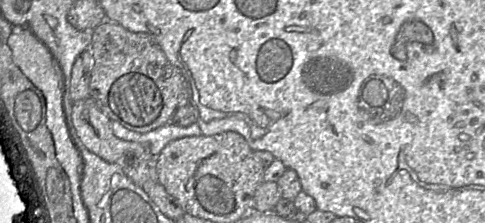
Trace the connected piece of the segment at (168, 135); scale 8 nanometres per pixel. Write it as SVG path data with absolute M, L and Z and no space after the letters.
M111 120L111 128L118 138L142 144L155 157L173 140L202 134L197 122L186 127L181 127L170 122L149 132L141 133L130 130L119 122Z

